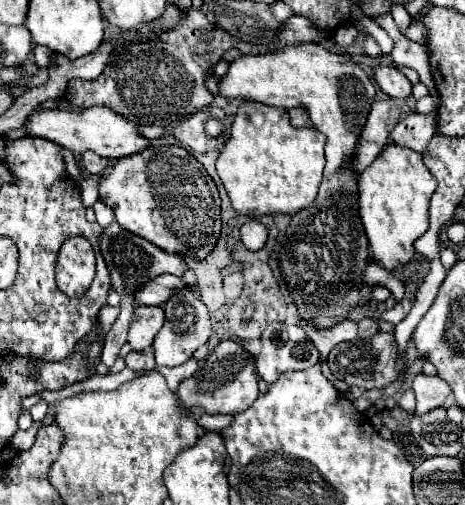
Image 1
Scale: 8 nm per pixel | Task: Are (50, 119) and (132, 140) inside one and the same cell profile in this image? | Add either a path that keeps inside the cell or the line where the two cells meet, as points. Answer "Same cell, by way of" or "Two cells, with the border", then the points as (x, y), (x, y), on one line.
Same cell, by way of (91, 129)

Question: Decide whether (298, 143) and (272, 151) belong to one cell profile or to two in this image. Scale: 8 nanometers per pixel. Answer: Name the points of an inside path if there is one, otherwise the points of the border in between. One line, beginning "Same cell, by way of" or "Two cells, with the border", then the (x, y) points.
Same cell, by way of (285, 150)

